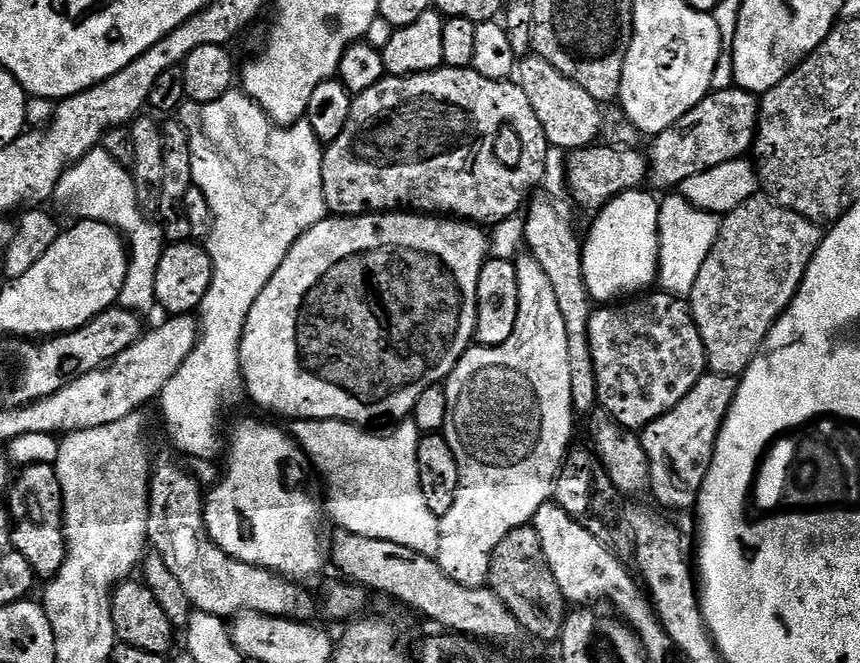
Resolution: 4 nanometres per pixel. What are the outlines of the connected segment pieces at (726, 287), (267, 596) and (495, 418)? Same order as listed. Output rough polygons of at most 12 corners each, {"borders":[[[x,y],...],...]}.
{"borders":[[[753,196],[690,297],[708,368],[737,378],[798,294],[821,225]],[[157,463],[148,543],[193,609],[292,618],[293,581],[210,538],[187,467]],[[517,256],[518,322],[462,354],[442,434],[460,467],[434,559],[485,587],[570,451],[570,342]]]}

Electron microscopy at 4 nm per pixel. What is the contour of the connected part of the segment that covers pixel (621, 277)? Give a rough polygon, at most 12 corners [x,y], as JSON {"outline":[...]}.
{"outline":[[618,194],[583,237],[593,301],[647,293],[660,271],[660,200]]}

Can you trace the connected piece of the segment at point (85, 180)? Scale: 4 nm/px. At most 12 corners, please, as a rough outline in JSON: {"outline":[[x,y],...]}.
{"outline":[[102,146],[56,183],[55,203],[126,241],[119,307],[157,307],[166,241],[135,180]]}

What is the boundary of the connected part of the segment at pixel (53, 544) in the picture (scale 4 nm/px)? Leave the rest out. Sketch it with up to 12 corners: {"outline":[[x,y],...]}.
{"outline":[[55,467],[11,481],[11,547],[47,582],[62,570],[64,503]]}

